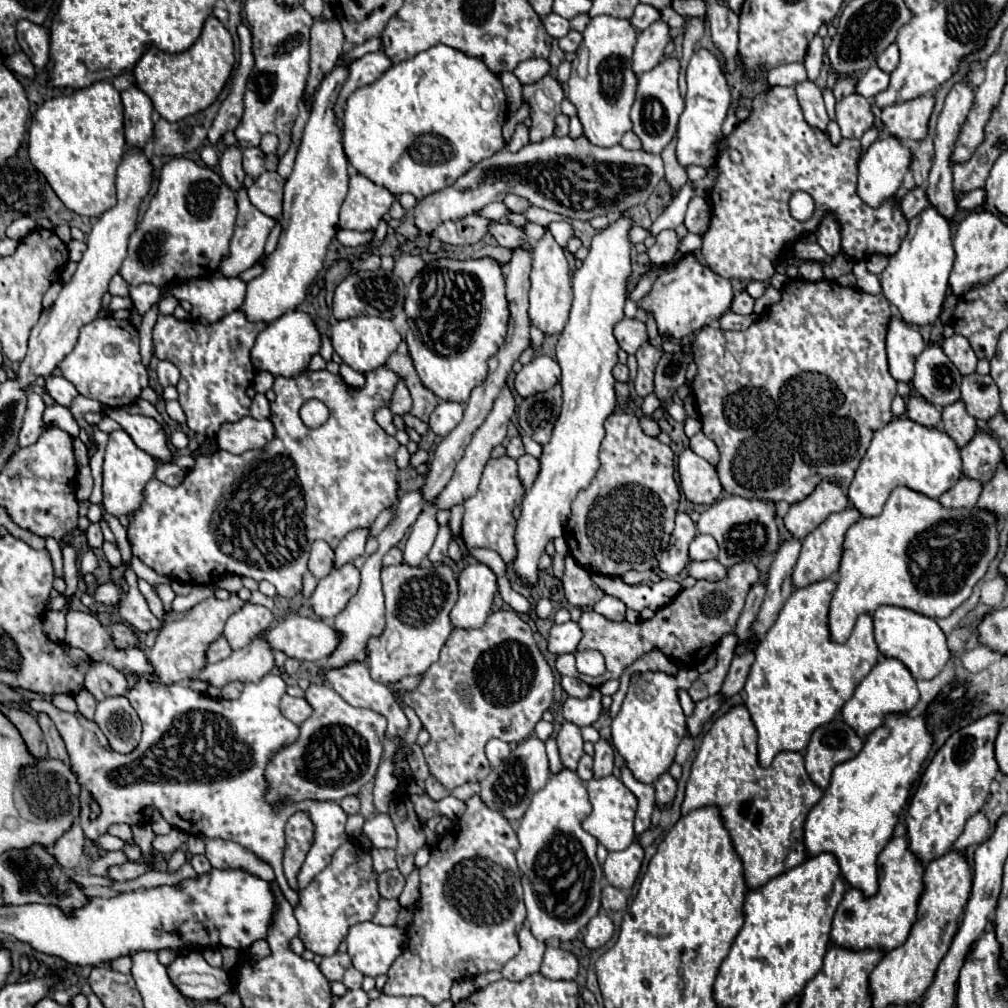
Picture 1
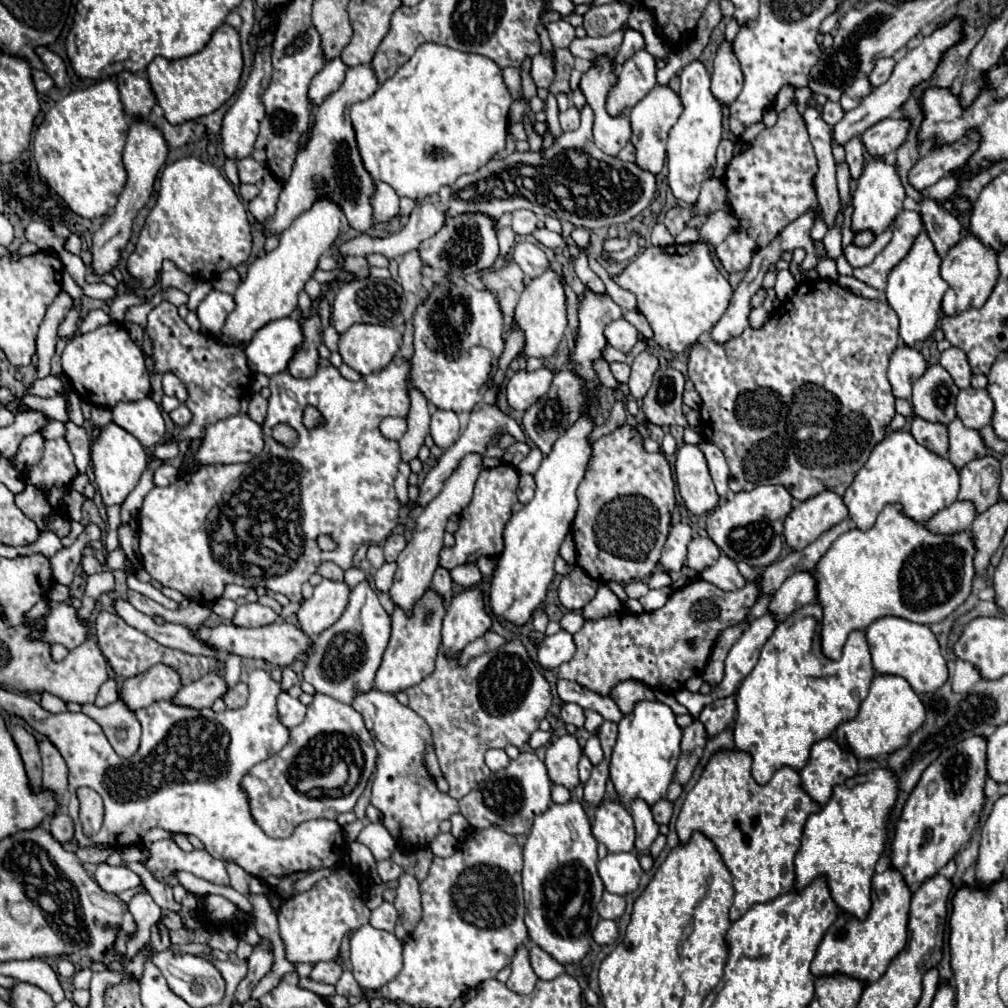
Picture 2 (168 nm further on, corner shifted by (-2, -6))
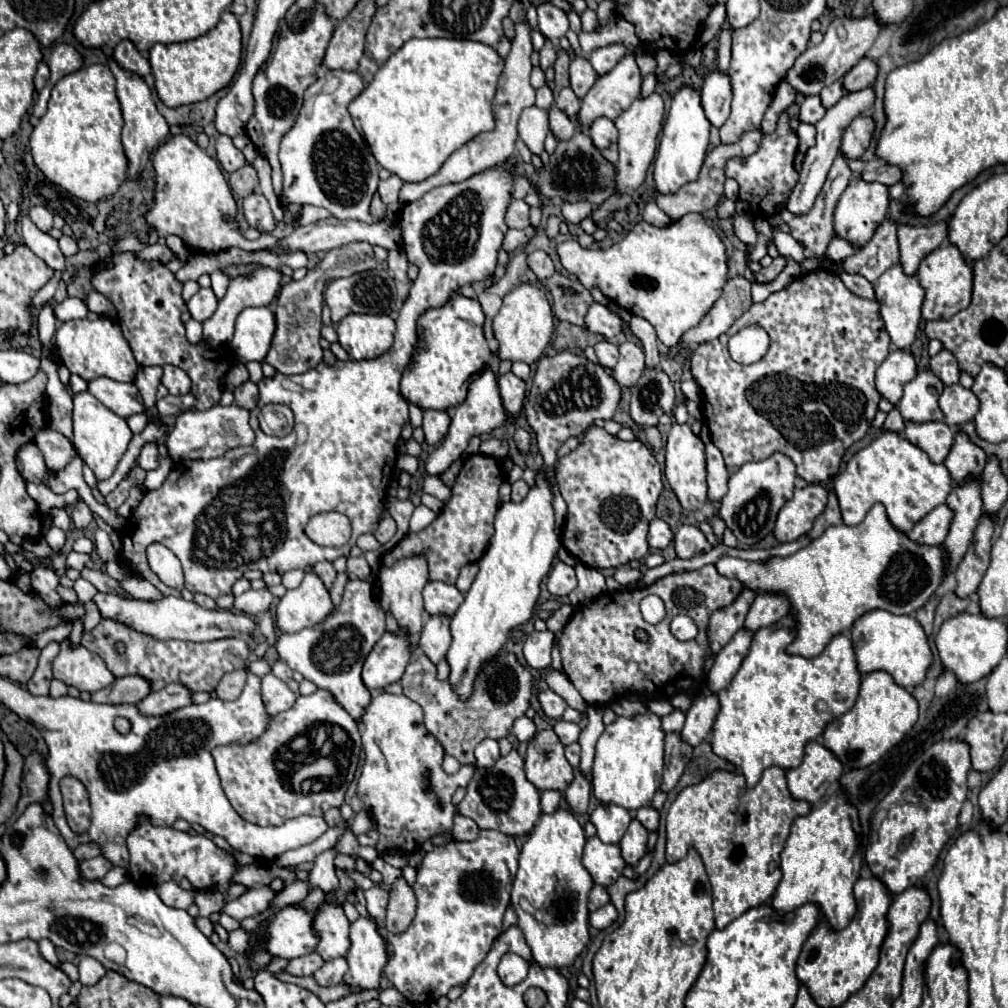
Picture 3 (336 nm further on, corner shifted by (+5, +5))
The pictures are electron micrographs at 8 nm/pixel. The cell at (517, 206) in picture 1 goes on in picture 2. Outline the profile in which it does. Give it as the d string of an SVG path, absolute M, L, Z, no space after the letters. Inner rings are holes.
M515 210L513 212L513 224L511 224L515 234L529 236L537 228L537 216L531 210Z

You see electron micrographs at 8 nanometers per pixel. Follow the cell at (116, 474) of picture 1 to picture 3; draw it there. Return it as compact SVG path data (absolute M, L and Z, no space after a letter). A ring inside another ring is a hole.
M88 391L80 393L80 395L74 395L72 399L74 399L72 419L74 419L74 445L76 445L76 451L82 457L82 461L94 471L96 481L104 481L116 471L122 455L126 453L126 449L132 441L132 431L126 425L126 419L112 413L106 405L102 405Z

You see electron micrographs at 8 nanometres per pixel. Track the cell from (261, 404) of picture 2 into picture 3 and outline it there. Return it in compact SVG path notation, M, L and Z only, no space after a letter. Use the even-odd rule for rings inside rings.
M252 381L242 383L238 389L234 389L234 397L236 397L236 405L244 407L244 409L254 409L258 405L258 385Z

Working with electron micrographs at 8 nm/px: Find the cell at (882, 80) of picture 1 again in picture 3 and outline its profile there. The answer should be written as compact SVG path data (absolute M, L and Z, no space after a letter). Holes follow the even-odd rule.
M834 81L832 85L824 87L824 89L822 89L822 93L820 93L820 97L822 97L822 101L824 101L824 107L828 109L828 107L832 107L834 103L838 103L838 101L840 101L840 97L842 97L844 93L846 93L846 91L844 91L842 81Z

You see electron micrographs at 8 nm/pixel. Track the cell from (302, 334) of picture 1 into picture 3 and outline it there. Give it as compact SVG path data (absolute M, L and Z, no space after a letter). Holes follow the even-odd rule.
M250 307L236 319L236 333L230 343L240 363L264 361L276 331L276 315L268 307Z

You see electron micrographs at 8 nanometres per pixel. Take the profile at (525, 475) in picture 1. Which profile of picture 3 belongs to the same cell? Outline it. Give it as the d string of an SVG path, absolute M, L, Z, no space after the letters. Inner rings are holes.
M518 479L518 481L514 481L512 483L512 501L516 503L516 501L522 501L524 497L526 497L526 493L528 493L528 483L524 481L524 479Z

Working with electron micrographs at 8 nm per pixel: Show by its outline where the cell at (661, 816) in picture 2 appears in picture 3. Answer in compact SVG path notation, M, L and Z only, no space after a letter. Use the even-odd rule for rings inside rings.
M648 805L648 807L640 807L640 809L636 811L636 819L638 819L648 831L654 831L654 829L658 827L660 813L658 813L658 809L654 809L652 805Z

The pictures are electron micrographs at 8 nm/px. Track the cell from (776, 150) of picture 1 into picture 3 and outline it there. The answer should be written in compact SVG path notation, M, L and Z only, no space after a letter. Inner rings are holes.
M784 111L772 133L764 133L756 153L748 157L732 157L726 163L726 177L732 177L740 185L740 199L750 205L752 217L764 217L768 213L778 213L786 207L788 197L798 181L798 171L794 169L794 155L798 151L798 133L790 127L788 113ZM756 197L756 199L754 199Z

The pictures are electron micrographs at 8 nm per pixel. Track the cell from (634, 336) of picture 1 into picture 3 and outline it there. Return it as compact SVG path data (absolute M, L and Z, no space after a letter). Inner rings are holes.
M594 303L586 313L586 327L592 333L600 333L606 339L616 337L624 329L624 321L618 313L610 311L606 305Z

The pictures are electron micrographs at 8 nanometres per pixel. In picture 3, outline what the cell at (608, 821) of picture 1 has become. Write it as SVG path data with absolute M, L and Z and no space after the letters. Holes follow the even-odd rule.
M600 803L590 815L590 821L598 829L598 837L602 843L620 843L630 825L630 819L632 817L628 809L612 803Z

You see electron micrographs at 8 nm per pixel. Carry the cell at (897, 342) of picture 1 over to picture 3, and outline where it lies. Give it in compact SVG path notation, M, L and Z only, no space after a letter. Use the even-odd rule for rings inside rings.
M892 347L884 363L876 371L876 389L882 397L892 403L898 403L902 397L902 389L908 381L916 377L916 361L910 351Z

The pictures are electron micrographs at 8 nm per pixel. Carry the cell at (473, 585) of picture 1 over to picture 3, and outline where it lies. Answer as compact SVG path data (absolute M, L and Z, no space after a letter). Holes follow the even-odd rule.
M430 615L420 633L420 649L438 663L452 645L450 635L450 617L448 615Z

